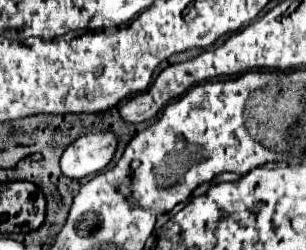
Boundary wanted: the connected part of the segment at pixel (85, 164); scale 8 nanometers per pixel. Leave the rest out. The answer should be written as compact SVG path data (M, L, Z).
M111 131L83 135L65 149L61 157L61 171L71 179L97 173L109 165L115 149L117 137Z

